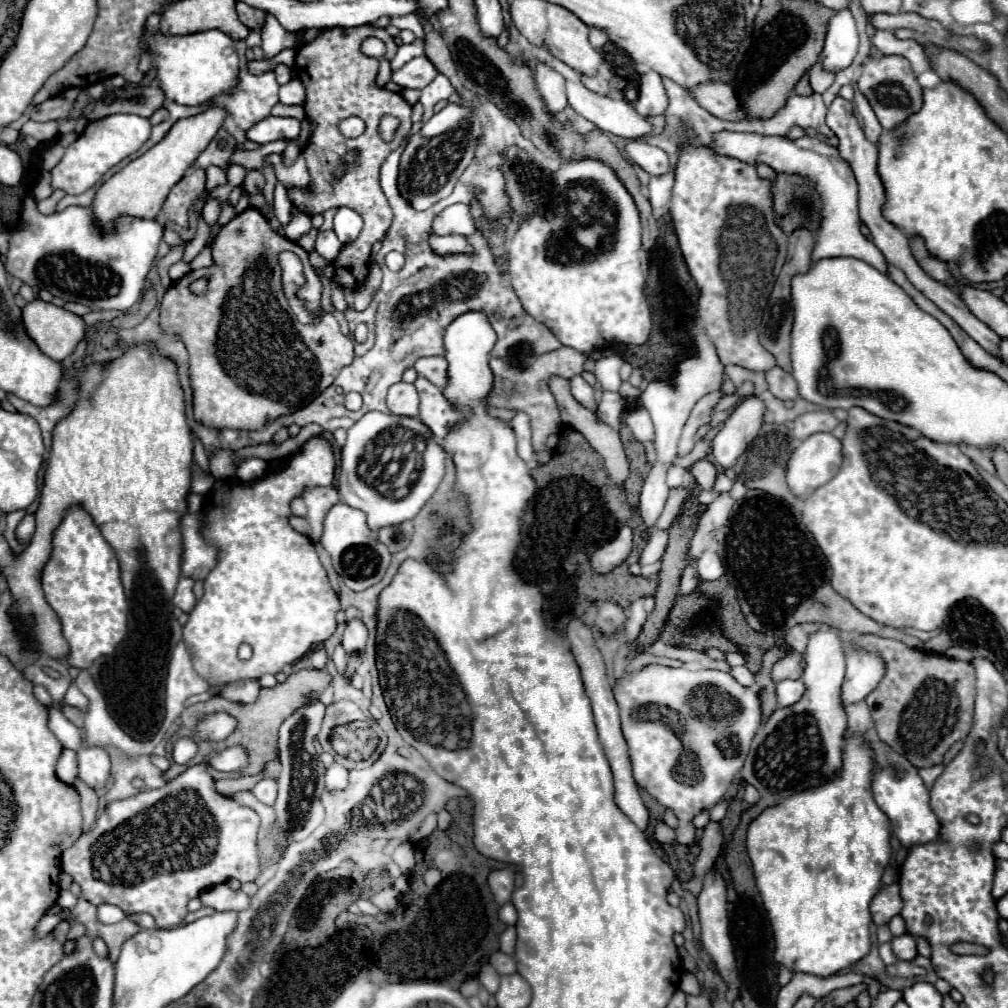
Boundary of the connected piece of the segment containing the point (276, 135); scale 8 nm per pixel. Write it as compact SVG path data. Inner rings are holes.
M265 117L259 123L255 123L247 131L247 139L259 145L277 141L277 139L295 139L301 131L301 123L293 117Z

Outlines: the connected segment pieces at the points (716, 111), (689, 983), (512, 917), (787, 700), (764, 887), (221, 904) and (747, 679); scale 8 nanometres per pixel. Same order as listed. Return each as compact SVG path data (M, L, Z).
M705 81L689 89L693 99L707 109L711 115L727 121L741 121L745 119L745 111L739 107L739 101L733 89L723 81Z
M685 973L685 975L681 977L679 989L685 991L687 995L699 995L699 993L701 993L701 987L699 987L699 983L697 983L697 979L695 979L693 973Z
M505 903L501 907L501 911L499 911L499 919L503 923L507 923L507 925L515 925L517 923L517 911L515 911L515 907L511 903Z
M785 679L785 681L777 683L777 703L779 703L779 707L789 707L789 705L797 703L803 693L805 693L805 687L803 687L801 681Z
M849 737L843 747L841 773L817 789L795 793L783 803L765 809L749 825L747 853L773 929L773 959L791 973L829 977L855 965L871 949L869 903L881 889L881 875L891 857L889 819L873 801L871 773L873 751L867 749L865 741Z
M215 885L201 893L201 901L205 907L213 907L215 911L243 911L251 905L251 897L243 891L233 891L227 885Z
M733 667L731 675L741 683L741 685L753 685L753 673L747 667Z

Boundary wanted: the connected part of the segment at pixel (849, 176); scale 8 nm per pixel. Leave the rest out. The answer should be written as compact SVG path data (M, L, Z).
M729 131L715 135L711 147L719 155L735 157L747 163L765 163L773 167L777 173L801 175L813 181L817 197L823 207L821 207L821 225L815 231L815 247L811 261L827 257L855 257L873 265L877 271L887 273L889 263L885 261L883 253L861 233L861 219L857 209L857 181L853 171L849 169L849 163L841 159L841 155L837 153L837 147L809 135L793 141L789 137L761 137L753 133L729 133Z

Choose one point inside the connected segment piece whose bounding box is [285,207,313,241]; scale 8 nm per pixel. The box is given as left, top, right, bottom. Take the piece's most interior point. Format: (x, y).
(301, 223)

